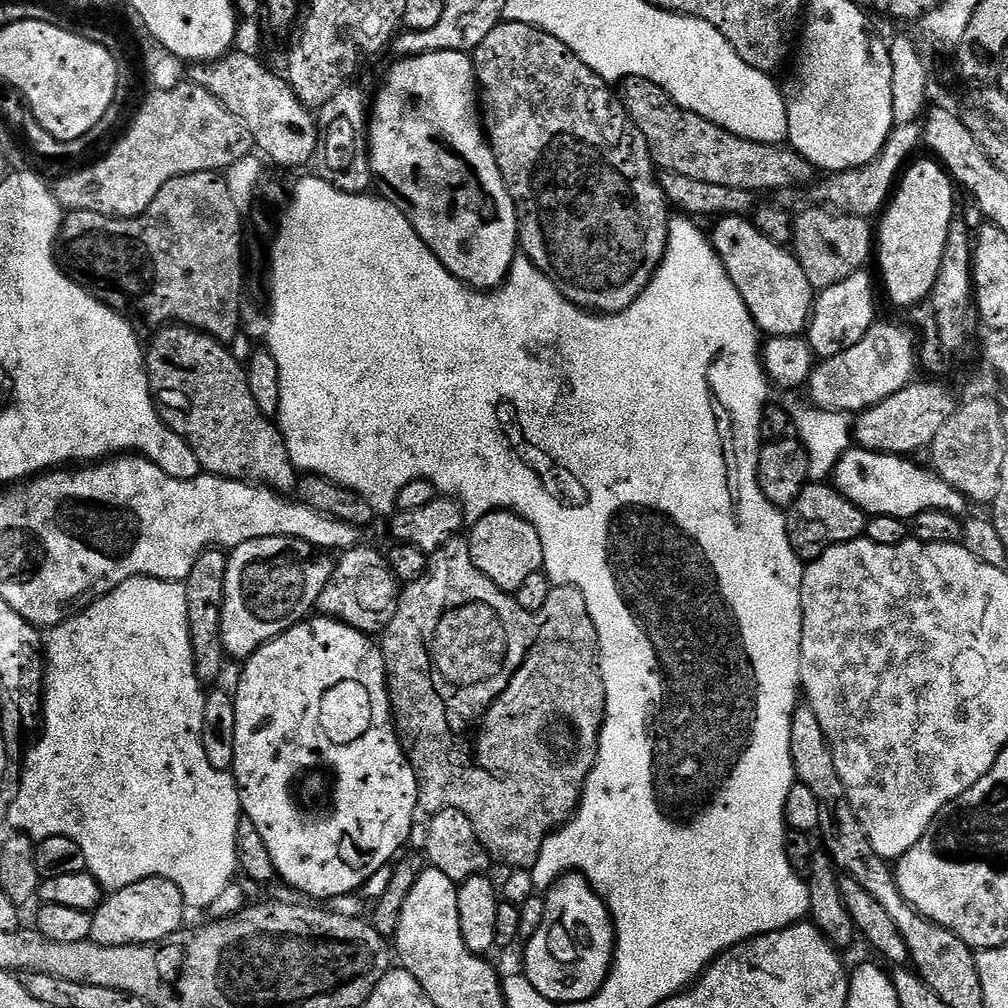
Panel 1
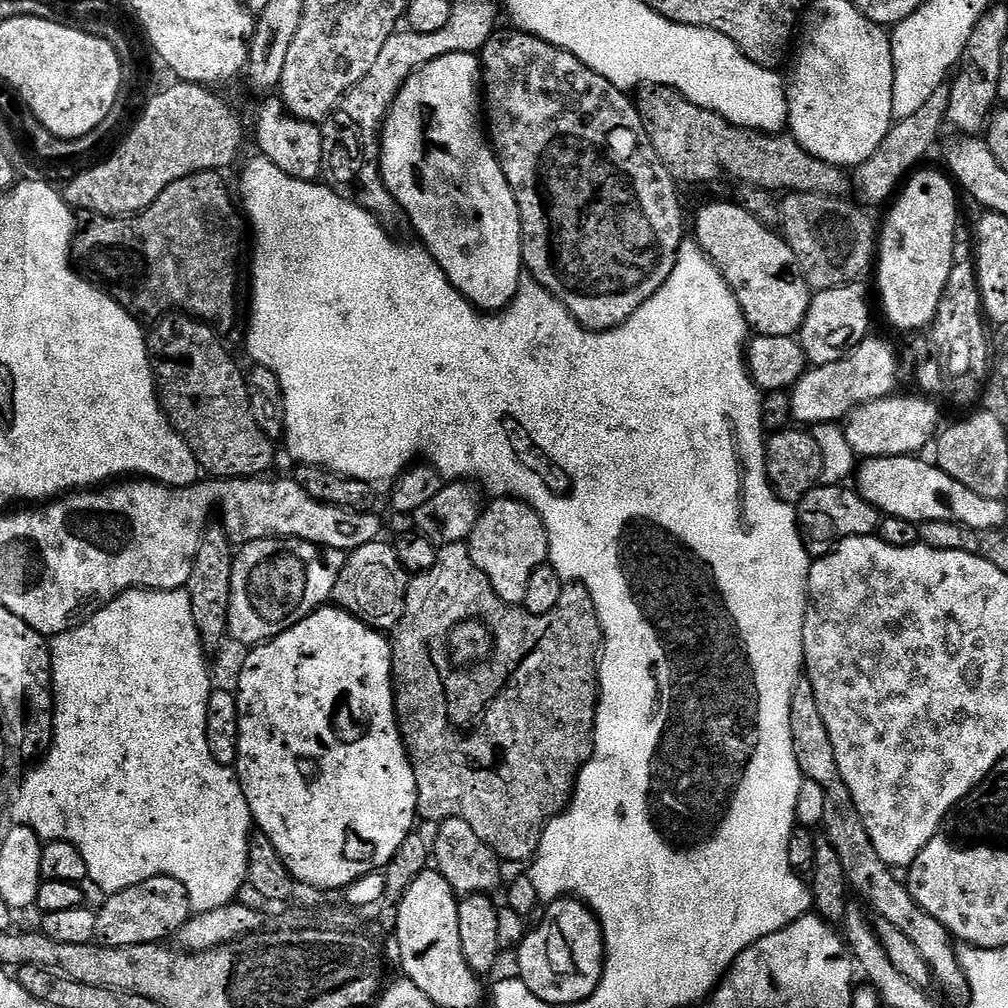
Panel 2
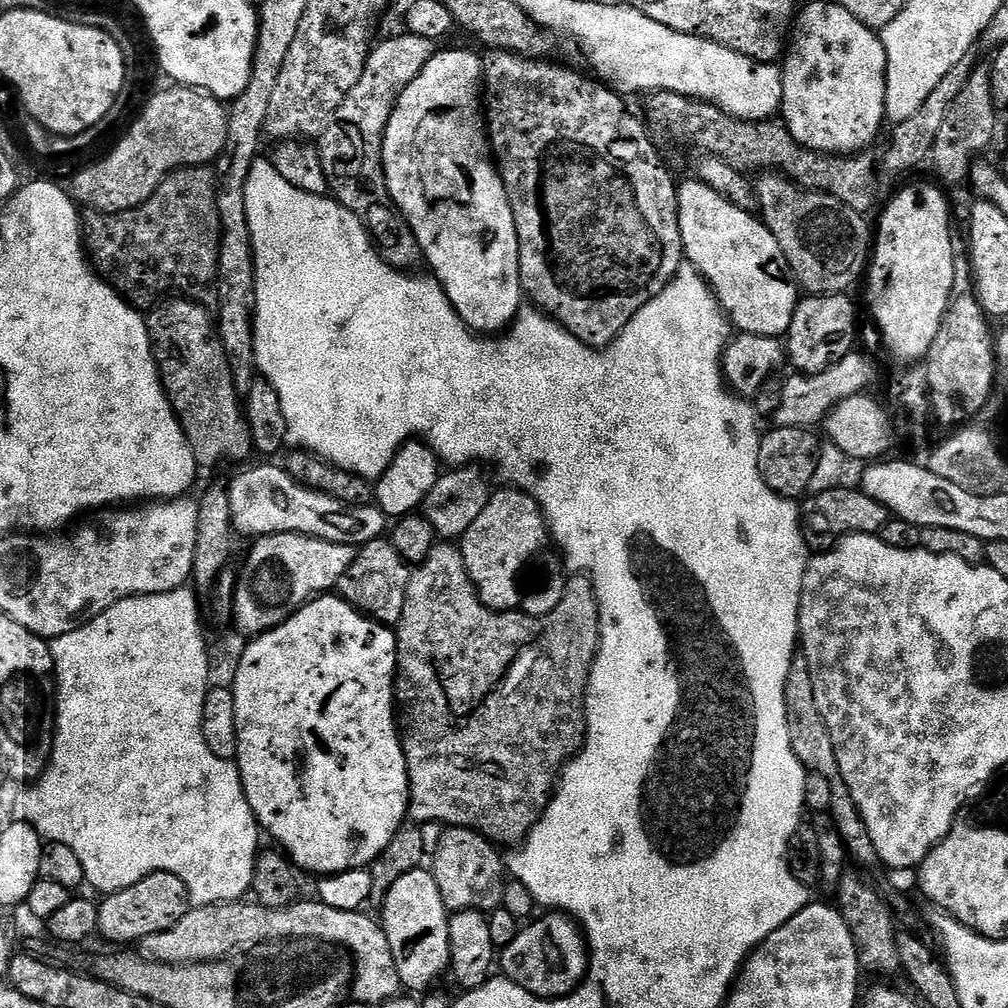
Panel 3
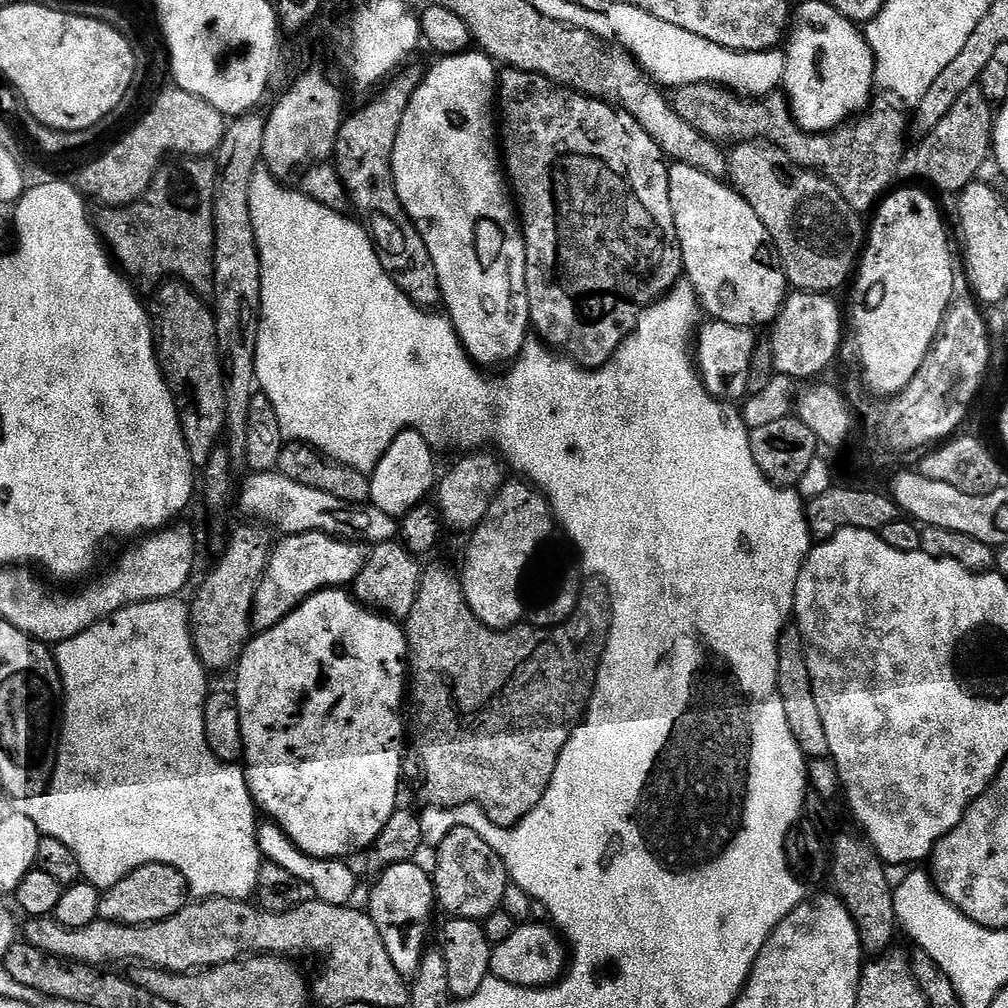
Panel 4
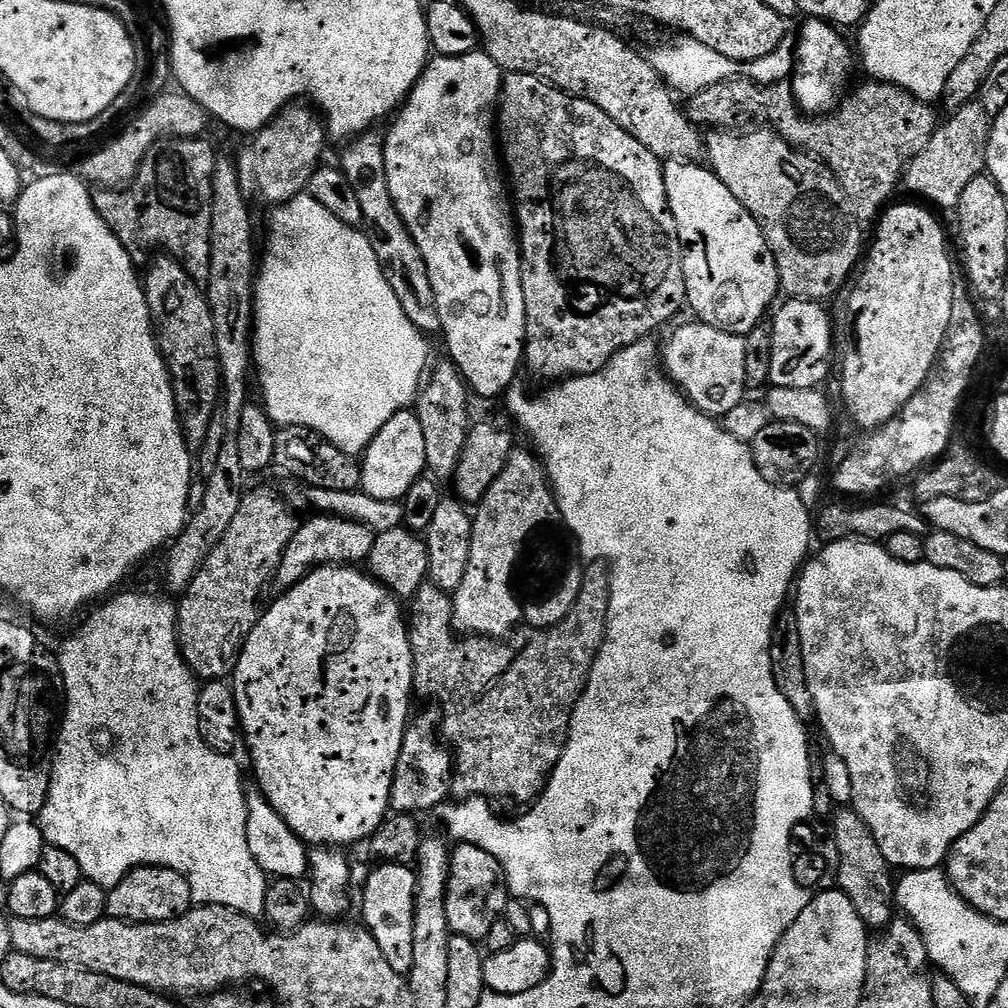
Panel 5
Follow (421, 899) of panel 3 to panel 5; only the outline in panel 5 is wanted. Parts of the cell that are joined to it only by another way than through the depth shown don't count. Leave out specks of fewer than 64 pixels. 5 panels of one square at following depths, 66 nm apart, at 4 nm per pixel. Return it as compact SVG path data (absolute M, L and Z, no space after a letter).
M381 863L368 876L364 884L364 901L360 908L364 911L363 927L374 934L374 942L382 950L386 962L398 974L407 977L412 965L412 916L416 912L416 873L407 864Z

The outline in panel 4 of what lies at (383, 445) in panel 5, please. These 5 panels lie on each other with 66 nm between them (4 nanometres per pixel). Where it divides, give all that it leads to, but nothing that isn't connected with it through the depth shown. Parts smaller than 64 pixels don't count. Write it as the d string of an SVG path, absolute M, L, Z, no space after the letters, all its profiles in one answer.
M419 430L399 432L388 444L376 467L368 476L370 503L378 506L378 510L386 510L386 514L397 518L406 514L415 504L423 504L438 483L436 460L432 457L429 437Z

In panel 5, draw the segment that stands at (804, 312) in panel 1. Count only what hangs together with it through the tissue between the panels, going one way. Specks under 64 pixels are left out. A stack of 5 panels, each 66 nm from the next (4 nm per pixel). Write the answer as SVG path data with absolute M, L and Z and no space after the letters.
M669 160L664 164L668 205L678 226L680 247L684 249L684 281L688 295L686 304L689 309L692 307L696 311L695 319L699 323L745 337L769 315L770 309L777 303L776 295L781 295L778 266L758 222L754 222L742 202L730 194L728 187L711 168L700 166L699 163L682 160Z

